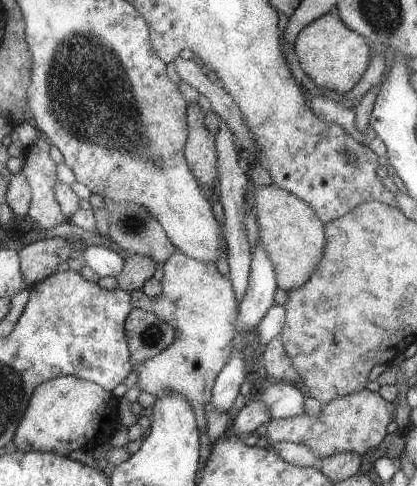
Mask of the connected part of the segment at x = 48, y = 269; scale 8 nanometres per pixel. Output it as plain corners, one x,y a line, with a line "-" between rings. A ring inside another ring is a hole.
62,237
30,243
18,251
21,273
29,286
46,280
58,271
58,265
67,261
73,245

